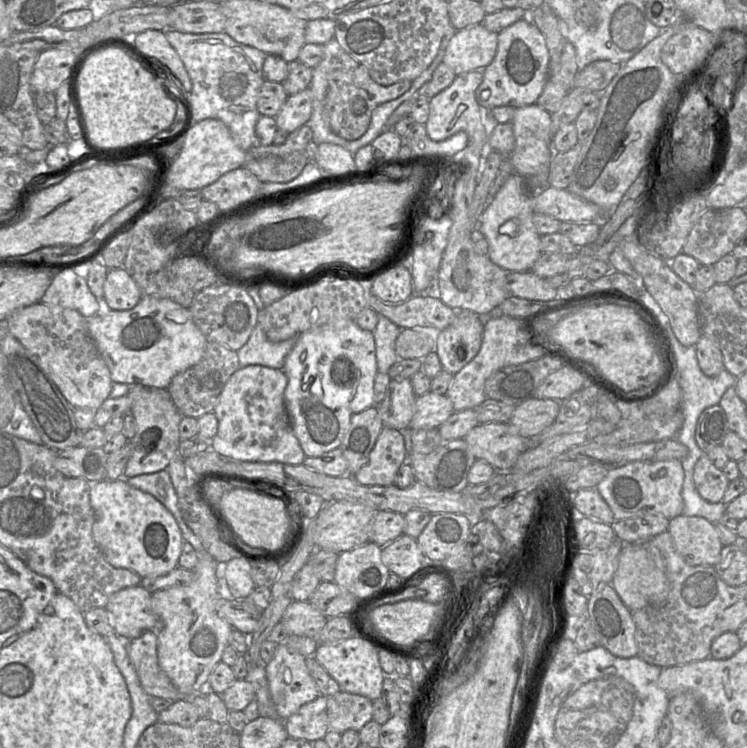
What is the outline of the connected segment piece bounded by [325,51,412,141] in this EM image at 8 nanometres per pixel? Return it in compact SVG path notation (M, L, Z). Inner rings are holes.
M341 51L332 59L328 71L325 108L331 130L345 140L354 141L361 138L369 128L373 111L379 105L403 95L409 90L411 84L411 80L401 80L389 86L380 85L370 77L363 64L345 51Z

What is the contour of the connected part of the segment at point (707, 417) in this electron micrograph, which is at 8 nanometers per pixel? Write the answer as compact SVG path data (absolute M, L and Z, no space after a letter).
M720 404L706 408L699 416L695 430L695 440L706 454L712 448L722 445L729 431L727 417Z

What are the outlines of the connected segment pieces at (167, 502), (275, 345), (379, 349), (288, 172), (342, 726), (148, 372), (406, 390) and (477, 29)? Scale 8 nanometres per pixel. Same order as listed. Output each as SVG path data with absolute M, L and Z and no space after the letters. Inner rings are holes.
M167 468L155 473L128 478L127 482L130 486L155 497L171 512L176 522L183 520L178 508L178 496Z
M260 324L253 329L248 341L237 351L240 367L261 365L274 369L283 369L285 359L293 349L301 333L291 338L272 342L265 335Z
M379 315L373 336L376 348L377 369L381 373L387 373L389 368L399 359L395 352L395 343L400 329L387 317Z
M304 125L288 135L282 145L255 145L246 153L244 168L262 183L286 183L297 178L309 163L307 145L313 132Z
M340 691L327 697L329 731L359 731L372 719L372 701L362 695Z
M143 296L130 310L111 309L105 316L94 315L88 320L88 329L109 368L112 381L127 385L141 384L146 387L167 389L175 375L201 360L207 344L207 339L195 324L190 310L168 298Z
M391 379L385 398L375 405L383 425L398 431L409 428L415 414L416 397L410 379Z
M482 23L457 30L445 50L443 63L456 75L484 70L494 59L498 33L486 29Z

